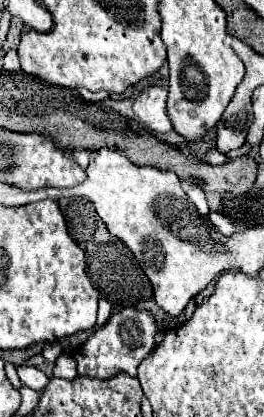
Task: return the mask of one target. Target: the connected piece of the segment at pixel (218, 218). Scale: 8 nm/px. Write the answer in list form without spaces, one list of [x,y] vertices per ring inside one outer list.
[[[210,210],[208,218],[213,226],[224,236],[229,237],[235,233],[235,225],[217,212]]]

